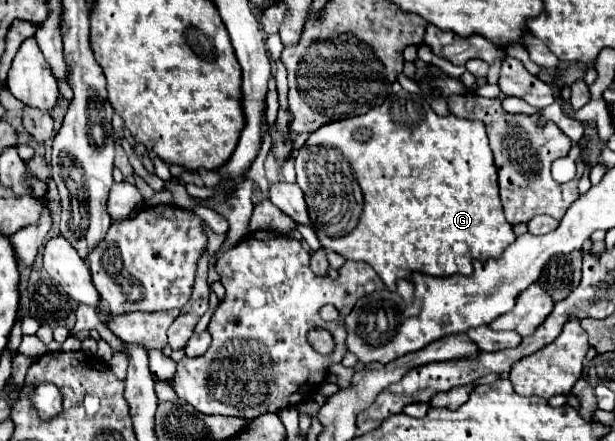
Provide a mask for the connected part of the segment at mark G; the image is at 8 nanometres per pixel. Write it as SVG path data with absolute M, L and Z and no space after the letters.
M406 90L390 94L382 106L362 116L344 118L312 132L296 156L296 184L302 186L310 222L322 248L346 260L370 264L388 290L396 290L396 280L406 278L410 272L470 276L472 260L502 256L516 238L498 200L498 178L484 124L452 114L438 116L426 98Z

